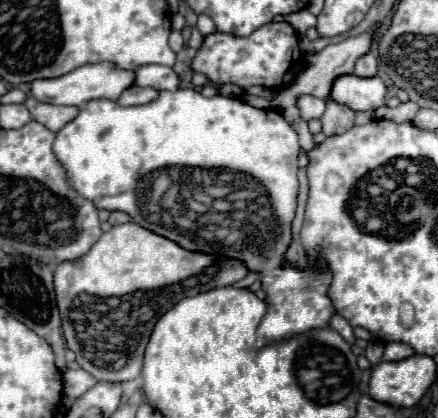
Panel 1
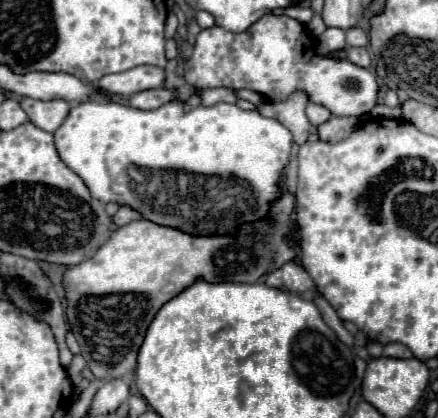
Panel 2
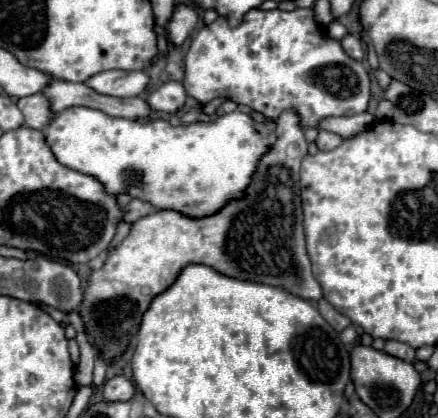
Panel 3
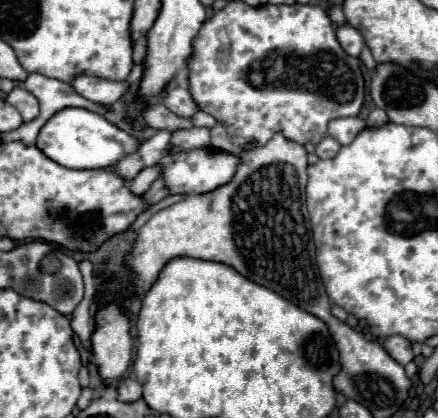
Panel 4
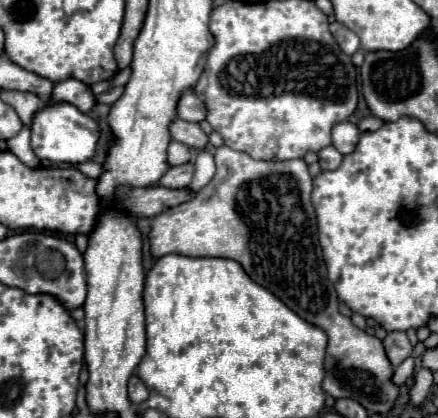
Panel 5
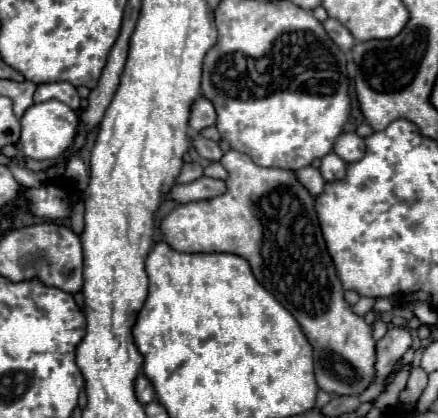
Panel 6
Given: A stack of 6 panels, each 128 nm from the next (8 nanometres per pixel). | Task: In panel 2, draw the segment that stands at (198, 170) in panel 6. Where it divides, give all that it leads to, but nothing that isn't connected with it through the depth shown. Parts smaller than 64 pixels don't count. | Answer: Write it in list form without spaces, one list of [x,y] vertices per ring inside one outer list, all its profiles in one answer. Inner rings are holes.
[[[120,206],[120,210],[114,214],[114,224],[116,226],[124,226],[124,224],[128,224],[128,222],[132,222],[132,220],[140,220],[142,216],[136,212],[136,210],[132,210],[132,208],[128,208],[128,206]]]

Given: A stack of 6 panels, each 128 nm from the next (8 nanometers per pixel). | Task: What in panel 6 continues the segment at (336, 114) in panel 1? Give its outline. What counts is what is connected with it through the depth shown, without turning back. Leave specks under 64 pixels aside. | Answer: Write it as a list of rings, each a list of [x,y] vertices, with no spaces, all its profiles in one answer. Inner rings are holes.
[[[334,152],[326,154],[322,158],[322,166],[320,166],[320,172],[324,176],[324,180],[332,182],[332,180],[342,180],[344,174],[346,174],[346,162],[340,160]]]

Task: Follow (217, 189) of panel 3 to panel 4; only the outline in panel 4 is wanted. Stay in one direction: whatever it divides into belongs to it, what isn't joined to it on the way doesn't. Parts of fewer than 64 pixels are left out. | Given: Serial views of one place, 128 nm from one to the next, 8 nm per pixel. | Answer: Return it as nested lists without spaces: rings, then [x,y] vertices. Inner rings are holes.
[[[64,108],[44,124],[36,140],[36,146],[48,158],[52,158],[64,168],[78,168],[78,170],[98,168],[116,172],[116,164],[124,156],[134,154],[140,148],[140,140],[108,122],[102,114],[88,112],[84,108]],[[168,146],[162,152],[162,158],[158,160],[160,176],[164,176],[164,186],[168,188],[170,194],[214,192],[216,188],[220,188],[220,184],[228,184],[228,180],[232,180],[238,164],[240,164],[240,158],[236,154],[230,154],[226,150],[216,150],[214,146],[194,148],[190,152],[182,150],[178,146]]]

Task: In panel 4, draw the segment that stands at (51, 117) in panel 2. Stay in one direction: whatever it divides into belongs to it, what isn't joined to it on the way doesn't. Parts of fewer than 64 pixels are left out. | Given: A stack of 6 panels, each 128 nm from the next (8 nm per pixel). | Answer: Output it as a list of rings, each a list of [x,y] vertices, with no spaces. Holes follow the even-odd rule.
[[[14,88],[10,94],[8,94],[8,104],[12,104],[14,108],[18,108],[18,112],[22,114],[22,118],[24,118],[24,122],[32,122],[36,116],[38,116],[38,112],[40,112],[40,108],[38,108],[38,100],[28,92],[28,90],[24,90],[24,88]]]

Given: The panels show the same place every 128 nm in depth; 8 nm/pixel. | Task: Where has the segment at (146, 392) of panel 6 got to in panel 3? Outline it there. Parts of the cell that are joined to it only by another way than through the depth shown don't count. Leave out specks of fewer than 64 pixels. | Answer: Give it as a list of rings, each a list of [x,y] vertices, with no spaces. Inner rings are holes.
[[[114,376],[104,384],[104,400],[108,402],[126,402],[134,396],[134,386],[124,376]]]

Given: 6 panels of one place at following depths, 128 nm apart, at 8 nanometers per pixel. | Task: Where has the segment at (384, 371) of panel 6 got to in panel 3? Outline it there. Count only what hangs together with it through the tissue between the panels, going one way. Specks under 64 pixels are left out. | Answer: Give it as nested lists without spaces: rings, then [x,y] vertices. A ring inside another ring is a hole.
[[[388,340],[386,346],[384,346],[384,352],[390,354],[390,356],[396,356],[400,360],[406,360],[406,362],[414,362],[414,348],[404,344],[404,342],[398,342],[398,340]]]

